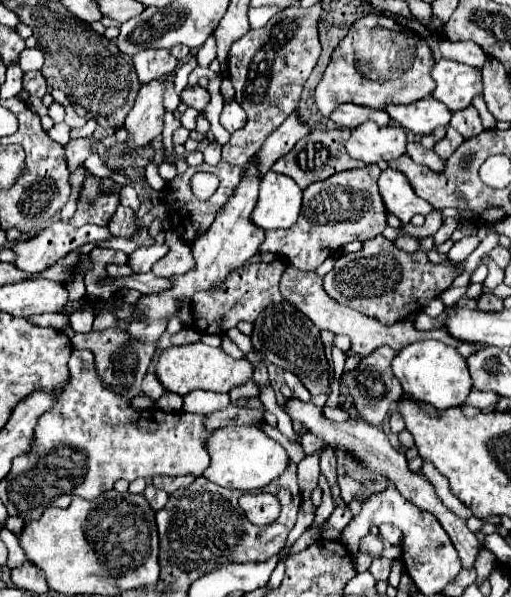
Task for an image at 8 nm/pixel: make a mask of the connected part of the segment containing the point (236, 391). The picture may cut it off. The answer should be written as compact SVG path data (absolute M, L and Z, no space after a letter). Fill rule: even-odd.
M252 378L247 384L233 388L229 392L229 395L232 401L236 401L240 398L257 397L259 395L259 388Z

